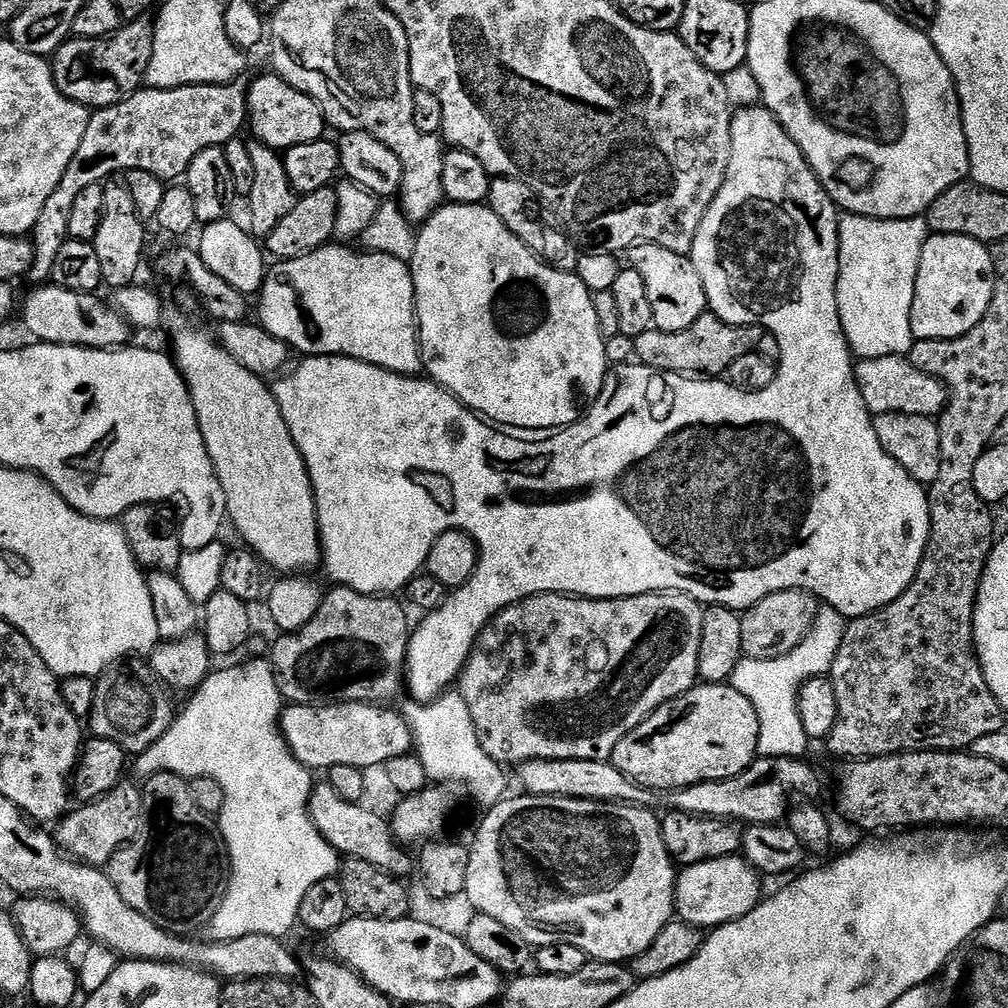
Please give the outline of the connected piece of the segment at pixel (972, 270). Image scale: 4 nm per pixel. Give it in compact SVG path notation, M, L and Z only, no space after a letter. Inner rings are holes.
M958 234L929 235L922 246L914 306L910 314L916 340L953 340L965 336L986 314L996 285L996 267L989 245Z

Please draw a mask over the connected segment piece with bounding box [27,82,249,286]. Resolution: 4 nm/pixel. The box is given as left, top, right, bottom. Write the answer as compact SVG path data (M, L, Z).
M233 82L230 84L191 84L190 86L182 86L181 88L149 88L141 87L140 91L135 92L130 98L126 98L126 102L118 102L109 108L95 109L89 115L88 125L86 126L86 134L82 137L82 142L78 146L78 151L74 153L74 158L70 162L70 166L66 166L66 174L62 174L62 182L58 182L58 187L54 189L54 194L50 194L50 199L46 201L46 206L42 206L42 214L38 214L38 222L32 227L30 239L34 246L34 262L32 268L28 272L27 279L33 280L33 285L44 286L51 281L52 271L54 270L54 258L58 258L62 246L66 246L66 242L70 239L68 231L70 230L70 210L74 210L74 198L78 198L78 194L82 194L82 190L86 190L86 186L94 186L95 184L107 181L115 172L126 174L130 170L146 170L146 174L154 174L160 180L165 182L176 182L187 173L190 162L194 162L194 158L198 158L198 154L207 148L219 148L224 145L227 140L235 140L241 135L240 127L245 127L248 119L248 90L247 83Z

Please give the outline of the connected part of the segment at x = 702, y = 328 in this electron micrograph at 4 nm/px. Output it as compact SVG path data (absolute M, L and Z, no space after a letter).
M705 314L694 322L694 326L686 326L686 330L664 332L658 327L651 327L647 332L635 337L635 359L648 368L656 368L660 372L678 372L682 376L693 378L720 378L727 373L738 358L746 358L746 354L756 351L758 342L765 334L759 324L729 324L727 319L720 320L713 314Z

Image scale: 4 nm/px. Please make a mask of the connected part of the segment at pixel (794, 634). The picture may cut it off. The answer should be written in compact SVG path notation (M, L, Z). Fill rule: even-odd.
M786 590L762 598L754 607L741 615L742 650L750 660L776 660L779 656L790 654L808 636L814 626L818 611L818 601L809 592Z

